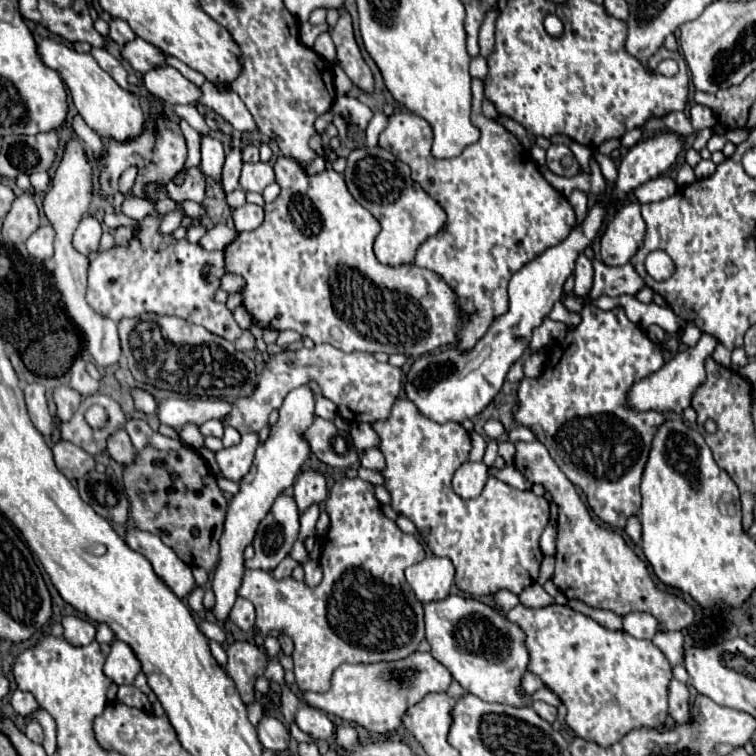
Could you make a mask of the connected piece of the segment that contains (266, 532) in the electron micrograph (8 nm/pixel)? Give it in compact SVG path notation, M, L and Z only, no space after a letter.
M281 494L271 506L265 520L261 520L253 546L255 556L247 560L247 568L259 568L271 572L277 564L289 556L299 536L299 510L293 496Z

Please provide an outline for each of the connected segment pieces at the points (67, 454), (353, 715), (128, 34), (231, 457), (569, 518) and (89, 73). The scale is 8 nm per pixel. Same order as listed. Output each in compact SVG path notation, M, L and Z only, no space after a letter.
M57 442L53 446L53 456L57 468L75 484L79 478L83 478L89 470L95 468L93 456L89 456L79 446L73 446L71 442Z
M415 652L409 658L393 664L341 664L333 672L329 692L305 692L305 700L313 708L361 724L371 734L385 736L399 728L401 718L409 706L417 704L429 692L447 692L451 682L453 678L441 662L437 662L429 652Z
M111 20L109 22L109 38L115 40L119 46L123 46L125 42L131 42L135 38L131 26L125 20Z
M247 432L241 434L241 442L237 446L215 452L215 460L221 468L221 474L233 482L239 482L251 468L257 444L259 444L259 436L255 432Z
M517 442L515 454L515 468L531 484L543 484L547 492L553 496L555 504L559 506L559 520L557 520L557 554L555 554L555 586L567 596L581 600L593 608L611 610L619 616L627 616L631 612L645 612L651 614L657 624L659 632L669 630L683 630L693 620L693 610L681 600L667 592L655 588L647 566L637 558L633 548L625 544L623 536L599 526L583 500L579 498L571 480L559 470L559 466L551 460L547 448L539 442Z
M43 40L39 44L39 54L41 60L49 68L57 70L61 78L67 82L77 112L83 116L87 126L93 128L103 140L113 138L117 142L129 142L131 138L143 134L147 116L139 106L139 98L127 90L121 90L121 86L117 86L117 82L105 70L99 68L91 54L79 54L73 48L67 48L53 40Z

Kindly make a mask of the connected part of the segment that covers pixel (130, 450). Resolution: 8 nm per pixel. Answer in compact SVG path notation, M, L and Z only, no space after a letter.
M119 430L113 436L109 436L107 452L121 466L129 466L129 464L135 462L135 448L133 448L125 430Z

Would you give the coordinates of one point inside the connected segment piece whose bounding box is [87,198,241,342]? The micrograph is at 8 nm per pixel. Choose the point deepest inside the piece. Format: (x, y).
(154, 273)

